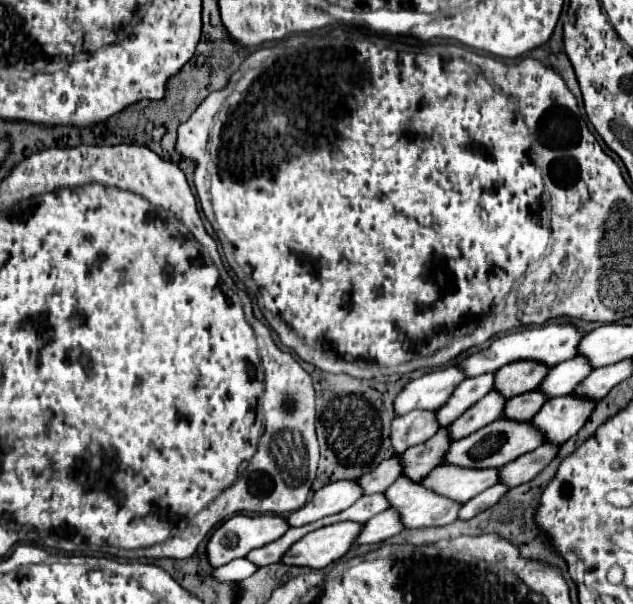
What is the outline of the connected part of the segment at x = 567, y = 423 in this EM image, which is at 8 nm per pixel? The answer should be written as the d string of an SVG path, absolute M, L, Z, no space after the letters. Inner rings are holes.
M572 394L550 398L532 418L532 424L544 432L548 442L564 444L584 426L594 408L596 402L580 402L580 398L572 398Z

